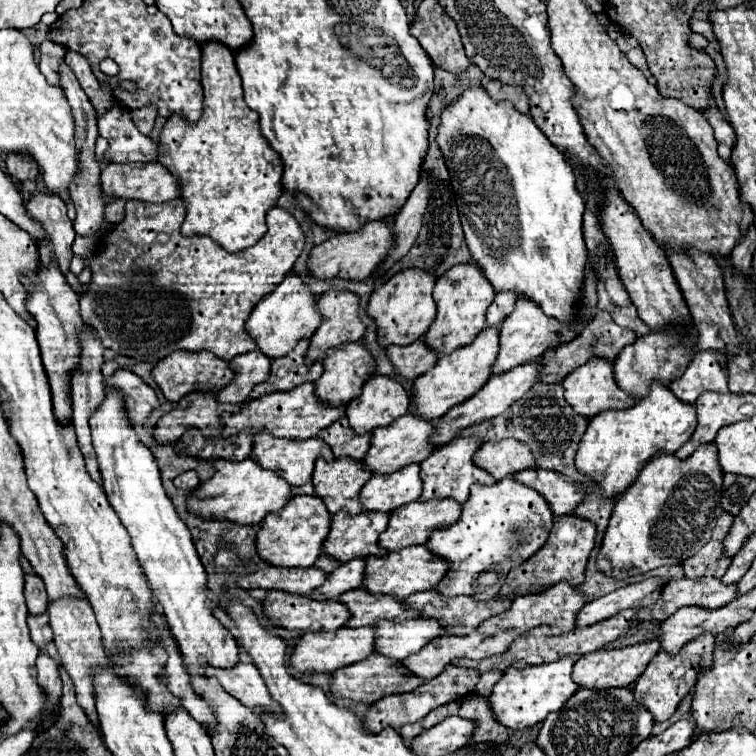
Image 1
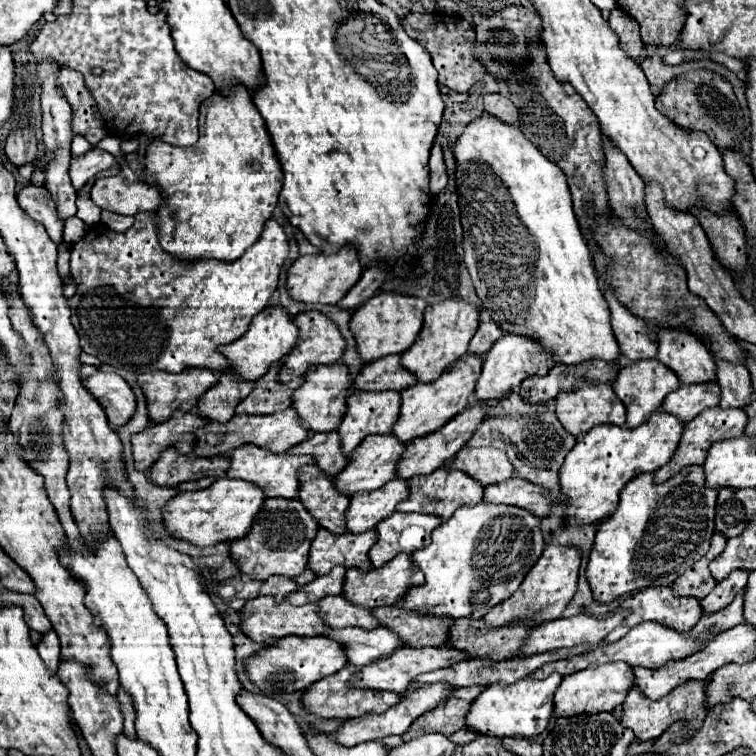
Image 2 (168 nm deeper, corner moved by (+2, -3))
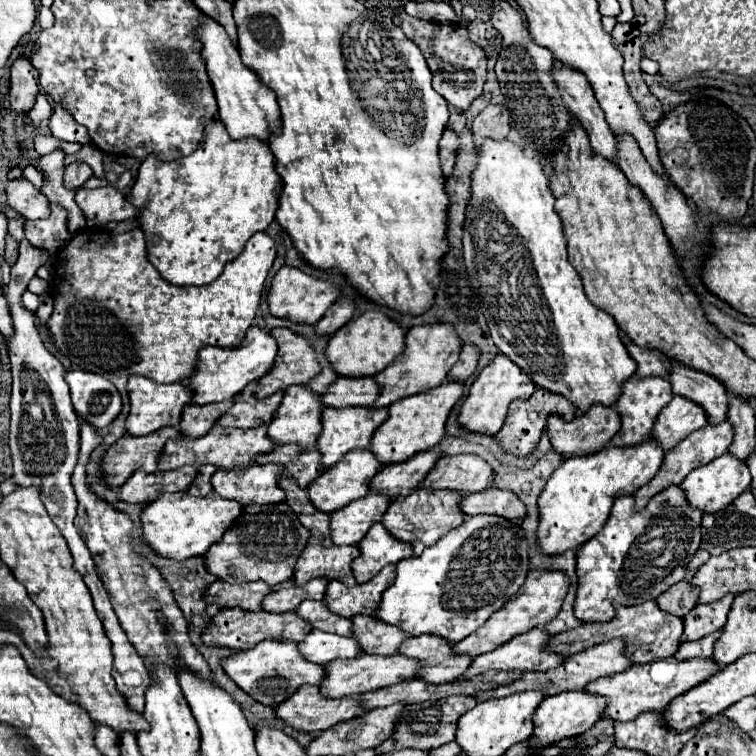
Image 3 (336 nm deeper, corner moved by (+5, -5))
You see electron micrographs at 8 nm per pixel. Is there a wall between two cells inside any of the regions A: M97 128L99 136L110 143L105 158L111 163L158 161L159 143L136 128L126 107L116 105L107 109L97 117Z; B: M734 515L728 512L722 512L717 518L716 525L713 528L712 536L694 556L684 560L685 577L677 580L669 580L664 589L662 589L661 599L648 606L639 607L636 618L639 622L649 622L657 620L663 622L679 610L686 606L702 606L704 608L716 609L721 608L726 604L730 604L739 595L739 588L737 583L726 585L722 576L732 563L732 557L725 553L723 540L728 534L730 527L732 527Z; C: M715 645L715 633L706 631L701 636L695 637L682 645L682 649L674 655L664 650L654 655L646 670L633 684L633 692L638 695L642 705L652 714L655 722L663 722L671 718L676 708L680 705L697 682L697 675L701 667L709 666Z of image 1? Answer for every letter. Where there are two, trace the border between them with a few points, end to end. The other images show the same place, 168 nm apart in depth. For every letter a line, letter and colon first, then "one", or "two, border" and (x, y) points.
A: one
B: two, border (684, 577), (712, 576), (720, 579)
C: one

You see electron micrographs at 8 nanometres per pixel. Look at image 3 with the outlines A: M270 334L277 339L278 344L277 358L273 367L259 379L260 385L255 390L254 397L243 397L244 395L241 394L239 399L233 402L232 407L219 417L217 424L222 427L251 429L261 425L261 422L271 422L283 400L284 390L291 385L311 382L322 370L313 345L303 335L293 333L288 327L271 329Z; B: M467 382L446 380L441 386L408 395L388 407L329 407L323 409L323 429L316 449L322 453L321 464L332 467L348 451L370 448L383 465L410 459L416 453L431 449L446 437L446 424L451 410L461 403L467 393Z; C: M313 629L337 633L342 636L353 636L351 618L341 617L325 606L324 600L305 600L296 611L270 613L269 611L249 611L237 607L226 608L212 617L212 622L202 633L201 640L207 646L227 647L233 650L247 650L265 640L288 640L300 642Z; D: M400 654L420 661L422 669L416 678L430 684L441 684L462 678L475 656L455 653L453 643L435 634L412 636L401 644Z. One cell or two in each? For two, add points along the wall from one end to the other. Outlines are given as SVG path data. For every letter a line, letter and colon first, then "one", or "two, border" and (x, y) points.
A: two, border (283, 391), (279, 389), (262, 399), (255, 397)
B: two, border (388, 407), (388, 416), (374, 431), (370, 439), (370, 447)
C: two, border (296, 611), (305, 619), (314, 628)
D: one

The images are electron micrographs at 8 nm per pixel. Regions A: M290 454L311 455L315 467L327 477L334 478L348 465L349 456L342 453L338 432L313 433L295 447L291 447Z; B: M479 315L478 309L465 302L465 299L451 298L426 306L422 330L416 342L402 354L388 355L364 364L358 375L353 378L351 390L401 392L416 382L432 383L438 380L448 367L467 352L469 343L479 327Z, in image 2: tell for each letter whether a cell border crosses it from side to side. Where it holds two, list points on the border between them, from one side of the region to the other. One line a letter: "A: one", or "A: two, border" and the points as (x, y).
A: one
B: two, border (401, 354), (399, 356), (399, 364), (408, 370), (417, 381)

